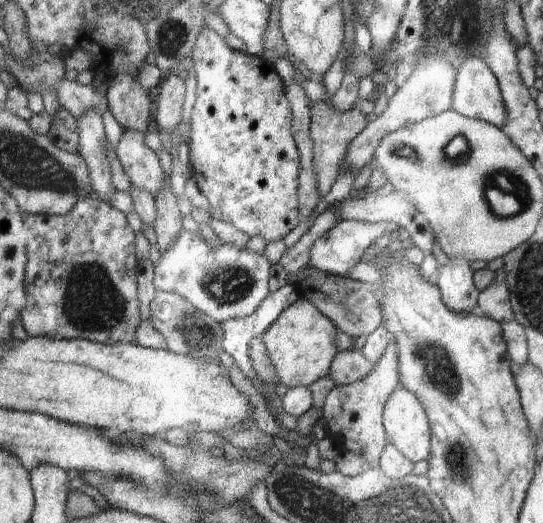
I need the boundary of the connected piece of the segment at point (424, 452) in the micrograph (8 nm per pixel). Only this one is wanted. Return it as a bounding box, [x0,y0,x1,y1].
[383,387,430,461]

